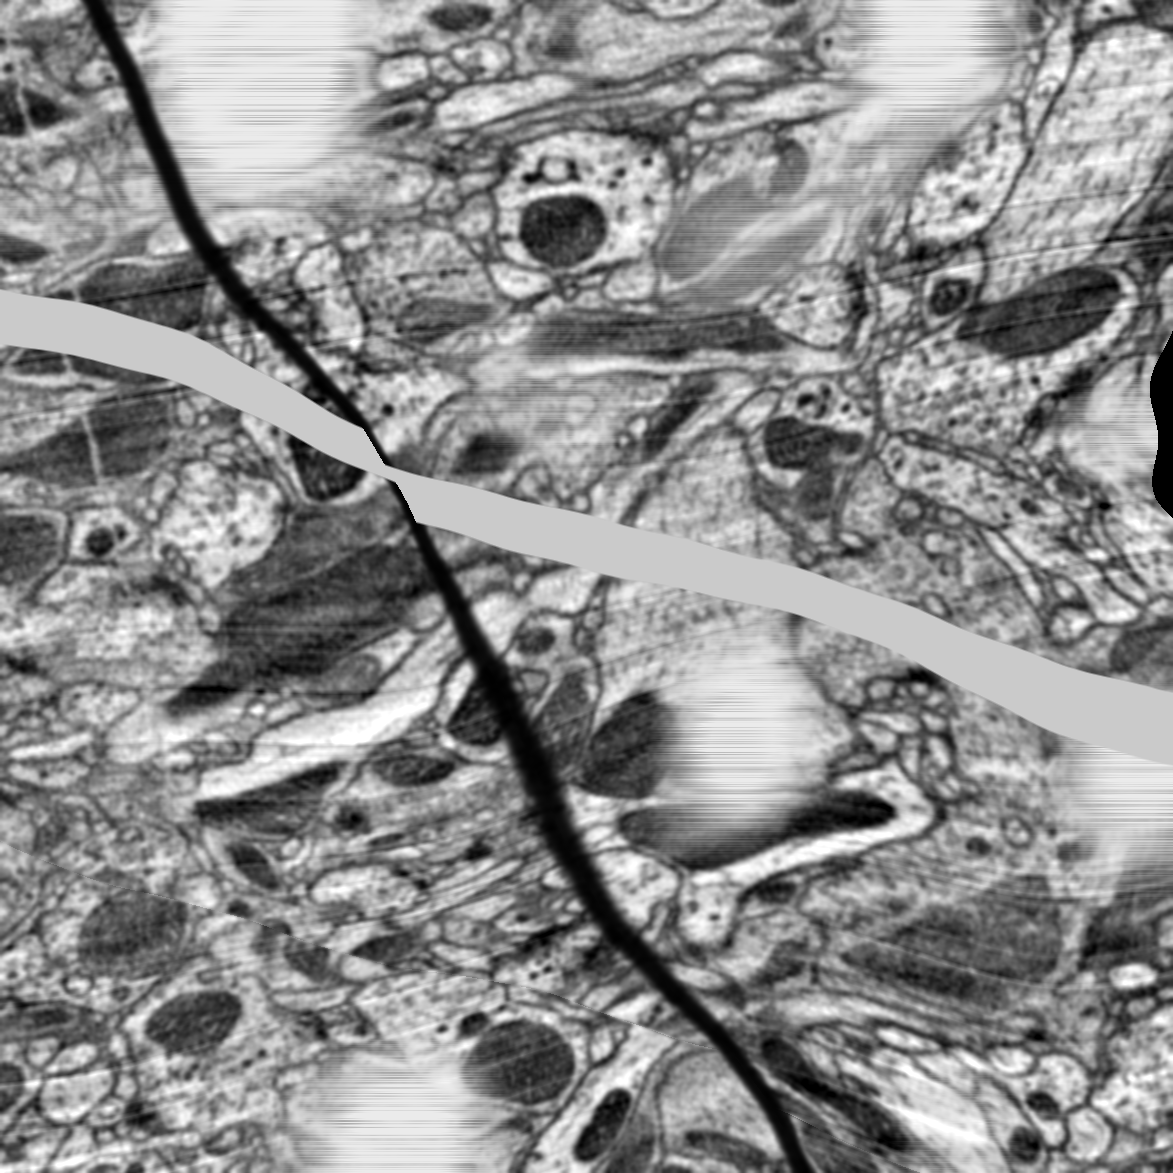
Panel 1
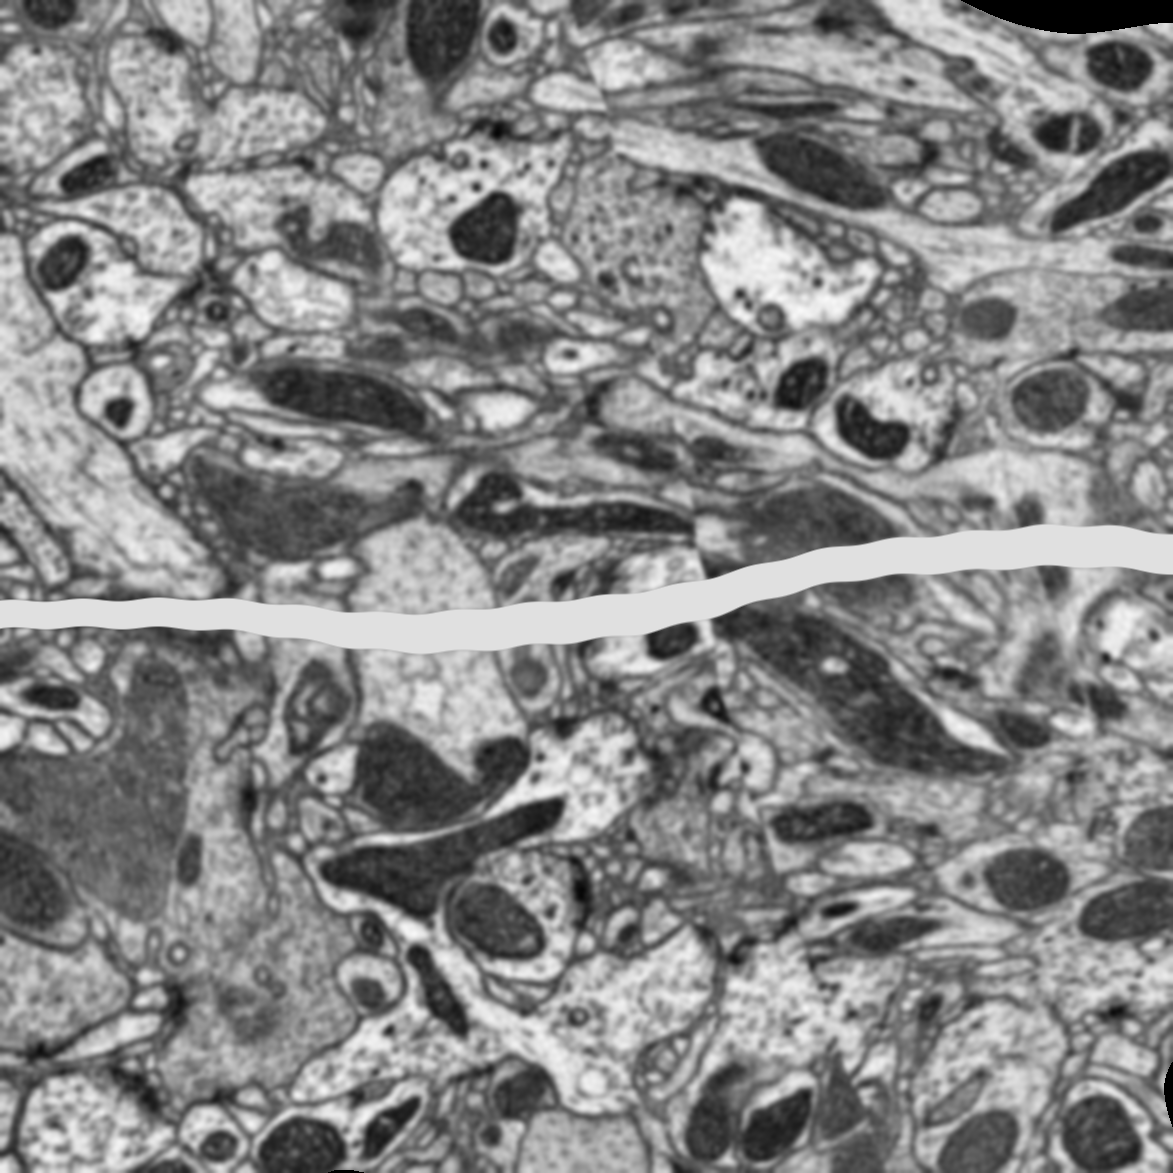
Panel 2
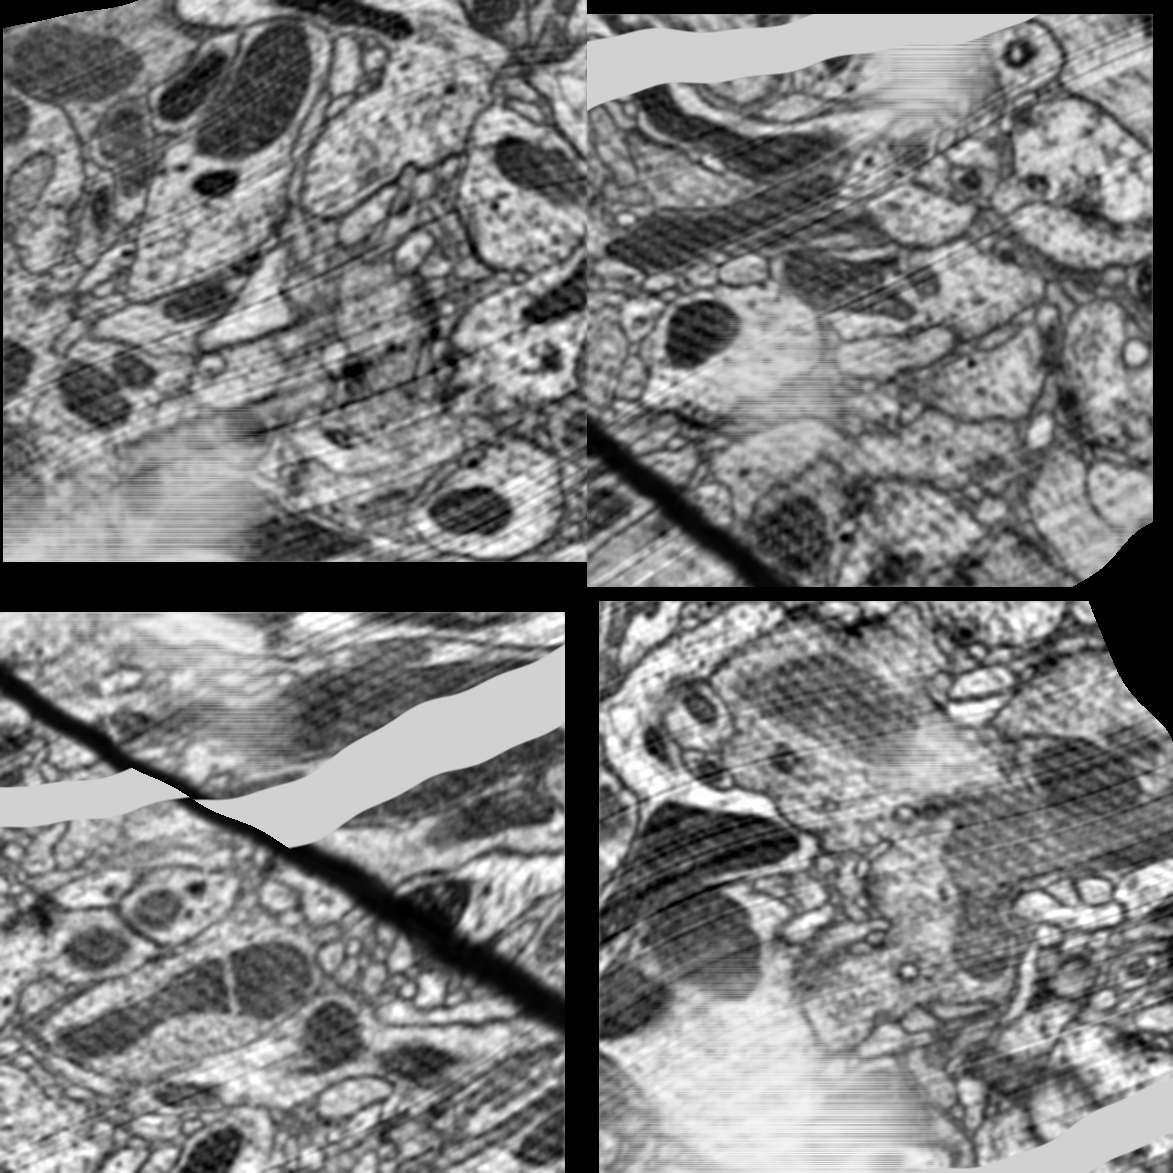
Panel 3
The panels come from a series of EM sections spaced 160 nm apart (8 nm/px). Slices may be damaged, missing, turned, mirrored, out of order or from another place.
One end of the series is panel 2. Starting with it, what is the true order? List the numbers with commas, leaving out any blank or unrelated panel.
2, 3, 1

